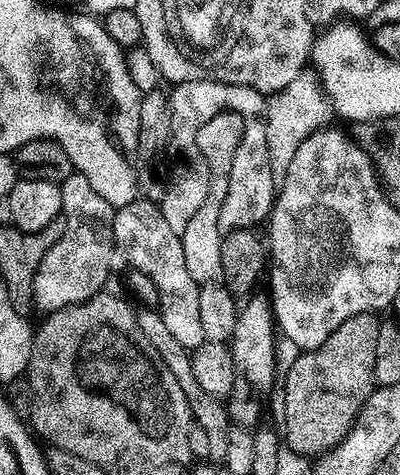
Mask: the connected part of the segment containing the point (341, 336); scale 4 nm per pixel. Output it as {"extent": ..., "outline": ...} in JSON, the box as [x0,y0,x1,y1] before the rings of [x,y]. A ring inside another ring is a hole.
{"extent":[281,313,381,459],"outline":[[[362,313],[353,315],[321,343],[321,347],[300,352],[293,367],[285,371],[287,377],[283,381],[283,425],[281,433],[285,445],[292,453],[300,454],[308,459],[322,455],[337,444],[355,424],[355,418],[363,410],[363,404],[369,399],[372,389],[376,388],[373,375],[373,358],[377,355],[377,331],[381,321],[376,314]]]}

